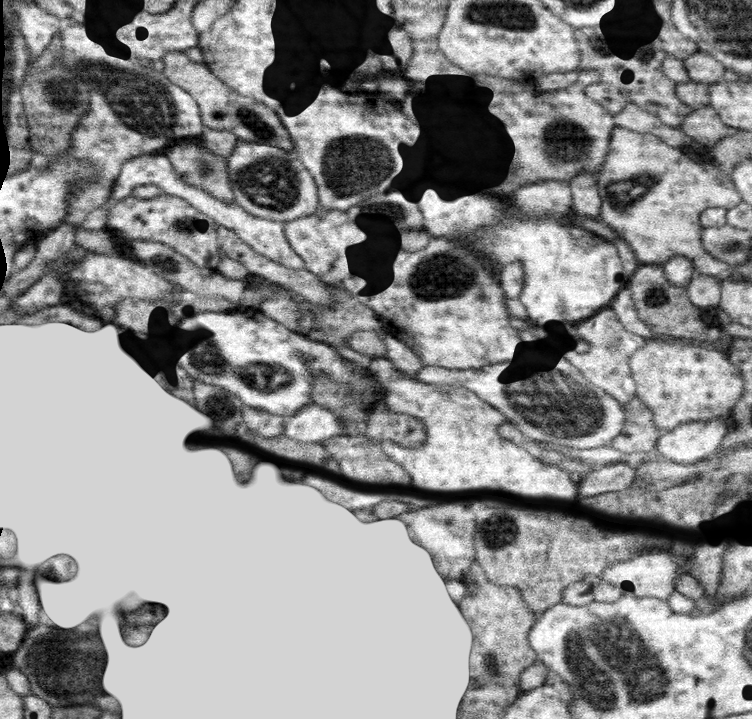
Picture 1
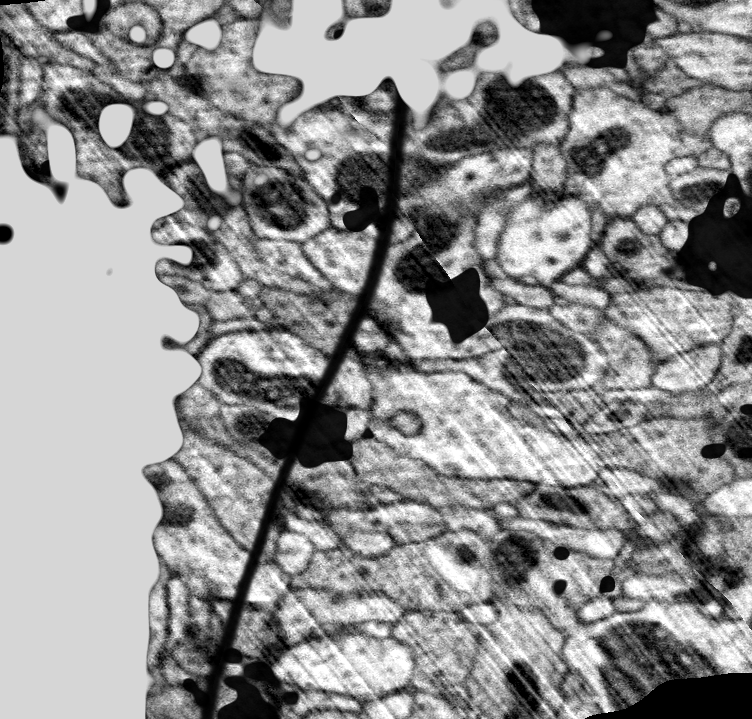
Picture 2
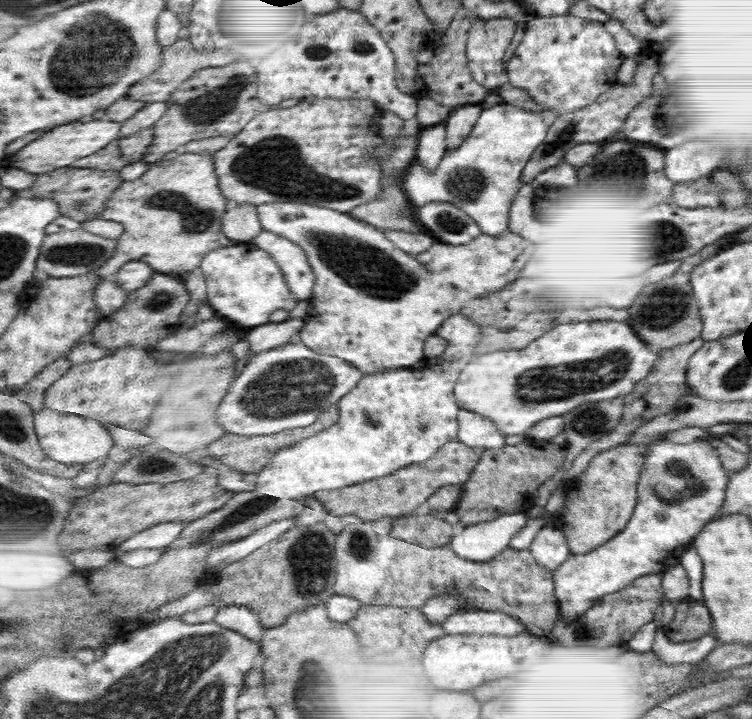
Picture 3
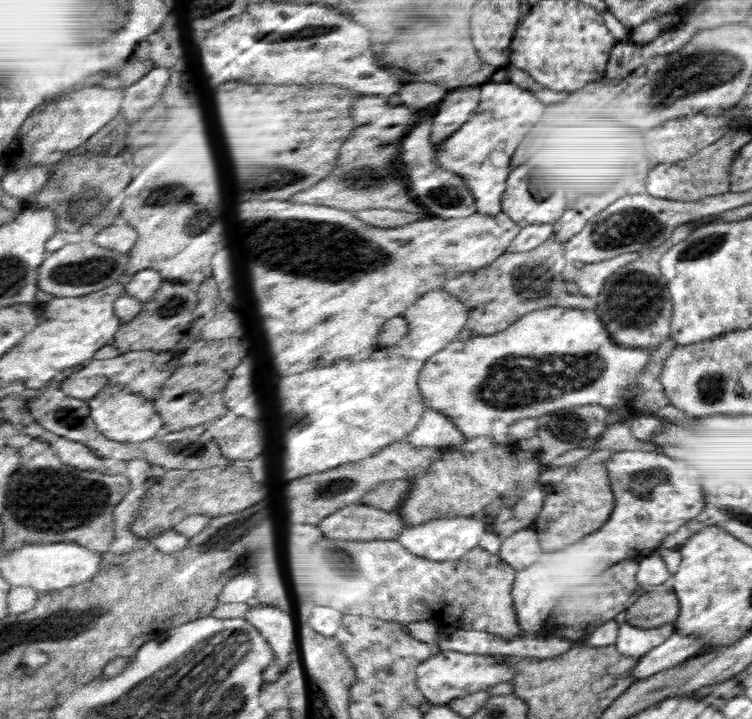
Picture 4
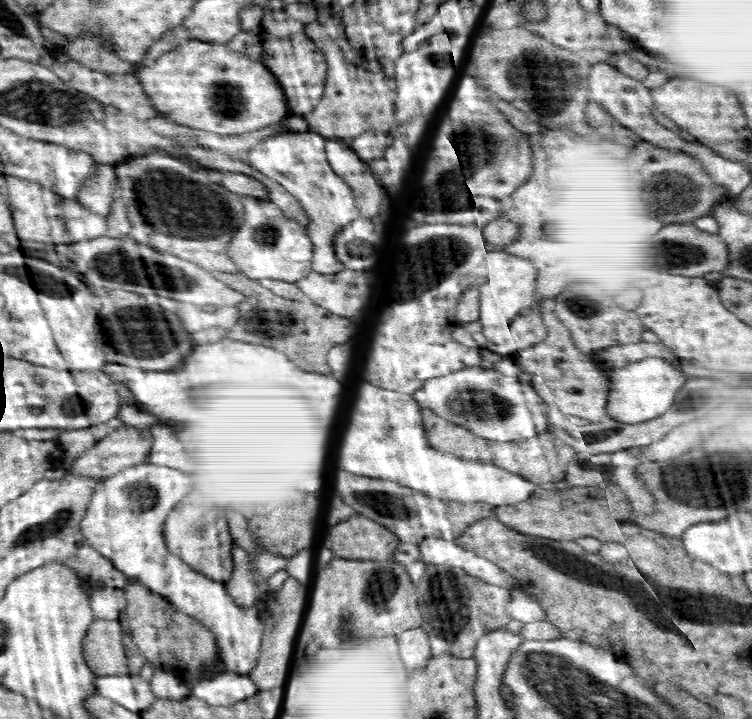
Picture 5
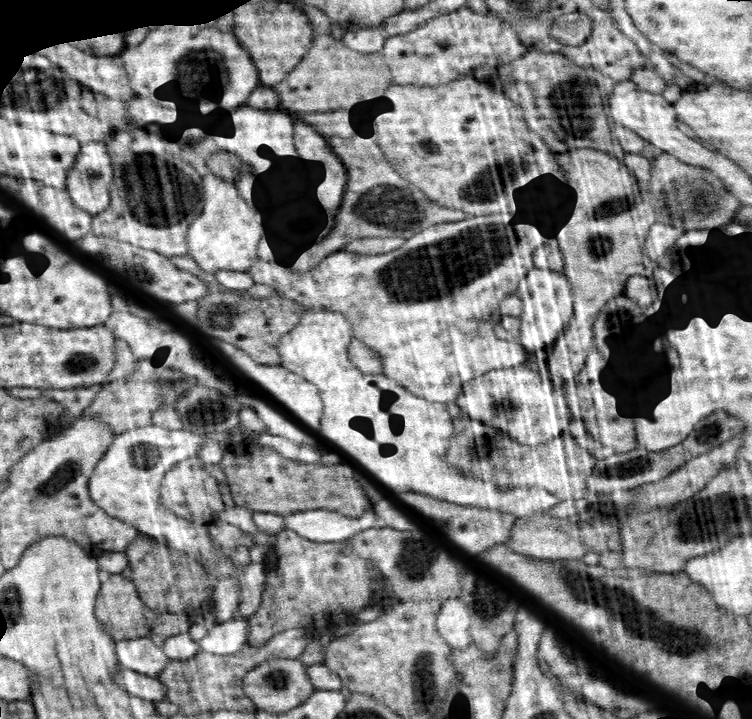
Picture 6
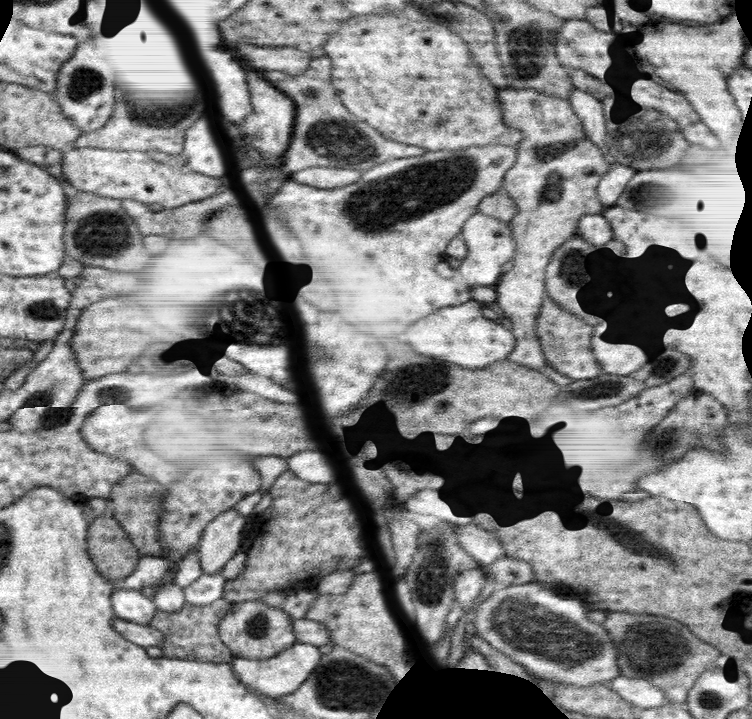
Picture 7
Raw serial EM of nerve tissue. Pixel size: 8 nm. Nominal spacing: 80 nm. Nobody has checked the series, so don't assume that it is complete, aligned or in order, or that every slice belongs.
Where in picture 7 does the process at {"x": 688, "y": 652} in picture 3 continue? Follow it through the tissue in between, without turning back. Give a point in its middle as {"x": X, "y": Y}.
{"x": 129, "y": 605}

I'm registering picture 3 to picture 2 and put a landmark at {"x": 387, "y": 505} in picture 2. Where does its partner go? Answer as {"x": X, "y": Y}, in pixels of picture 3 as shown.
{"x": 451, "y": 507}

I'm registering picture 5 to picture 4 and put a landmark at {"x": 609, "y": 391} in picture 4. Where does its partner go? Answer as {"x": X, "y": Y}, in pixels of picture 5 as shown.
{"x": 175, "y": 408}

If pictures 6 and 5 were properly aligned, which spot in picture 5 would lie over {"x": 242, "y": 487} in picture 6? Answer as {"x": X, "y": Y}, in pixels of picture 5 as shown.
{"x": 248, "y": 528}

